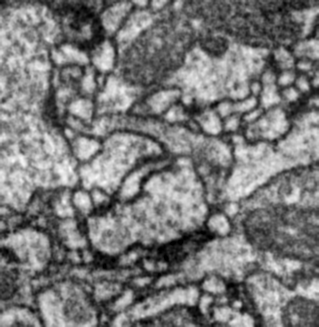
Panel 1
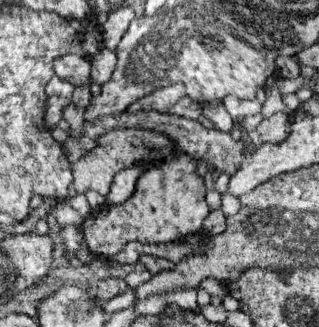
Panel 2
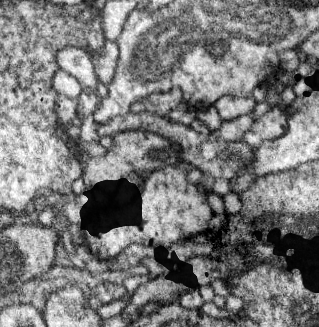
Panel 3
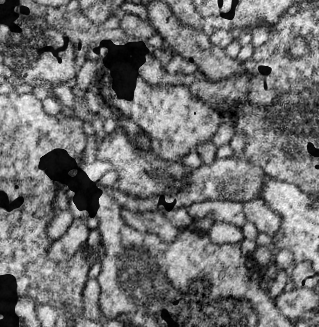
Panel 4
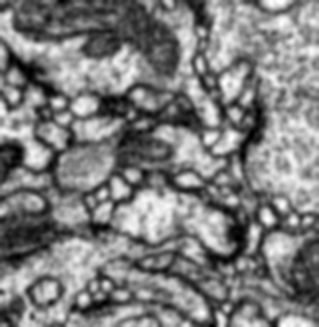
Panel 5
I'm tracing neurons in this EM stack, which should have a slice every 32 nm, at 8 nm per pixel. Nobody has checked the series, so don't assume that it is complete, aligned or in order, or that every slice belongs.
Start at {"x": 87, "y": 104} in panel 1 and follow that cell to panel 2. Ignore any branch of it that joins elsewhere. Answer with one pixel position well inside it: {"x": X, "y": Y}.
{"x": 75, "y": 118}

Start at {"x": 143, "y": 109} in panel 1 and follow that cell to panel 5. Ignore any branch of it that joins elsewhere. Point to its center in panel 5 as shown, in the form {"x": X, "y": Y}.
{"x": 146, "y": 100}

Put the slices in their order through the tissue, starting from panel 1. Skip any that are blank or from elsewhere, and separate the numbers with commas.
1, 2, 3, 4, 5

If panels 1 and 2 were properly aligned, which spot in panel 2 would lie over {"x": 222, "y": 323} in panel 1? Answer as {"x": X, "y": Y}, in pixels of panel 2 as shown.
{"x": 217, "y": 324}

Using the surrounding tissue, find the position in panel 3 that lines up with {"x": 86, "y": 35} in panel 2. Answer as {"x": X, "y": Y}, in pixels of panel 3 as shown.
{"x": 82, "y": 23}

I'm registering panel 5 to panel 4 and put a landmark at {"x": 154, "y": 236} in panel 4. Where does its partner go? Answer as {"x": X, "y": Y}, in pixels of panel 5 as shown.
{"x": 154, "y": 88}

